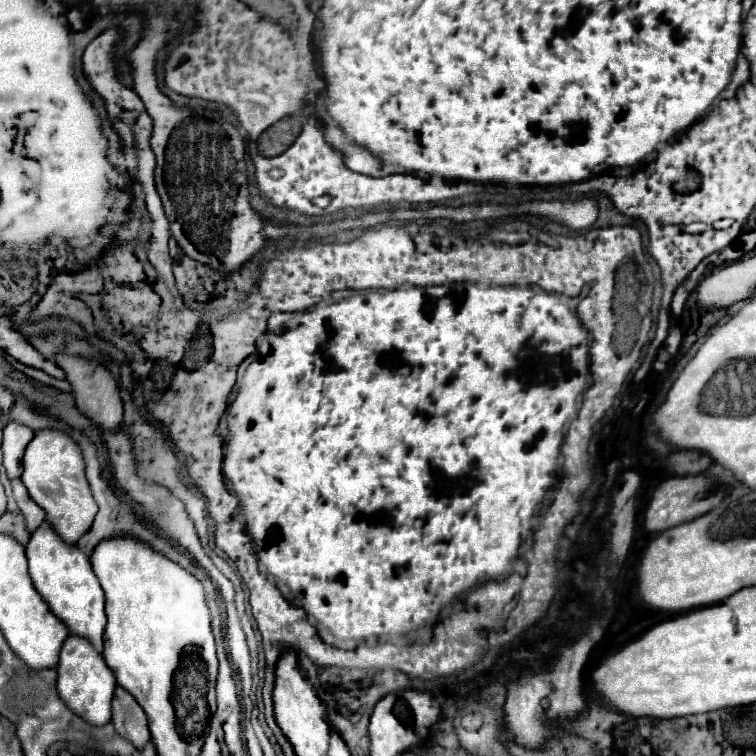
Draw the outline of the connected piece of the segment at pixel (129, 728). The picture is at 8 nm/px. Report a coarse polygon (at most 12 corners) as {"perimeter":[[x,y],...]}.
{"perimeter":[[114,691],[114,731],[136,749],[150,741],[144,709]]}

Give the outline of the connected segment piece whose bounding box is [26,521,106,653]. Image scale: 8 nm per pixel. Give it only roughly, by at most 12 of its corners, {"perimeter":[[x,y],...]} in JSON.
{"perimeter":[[46,521],[26,557],[52,613],[102,653],[104,591]]}

